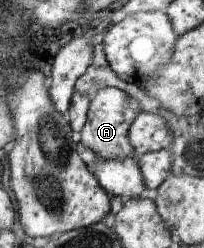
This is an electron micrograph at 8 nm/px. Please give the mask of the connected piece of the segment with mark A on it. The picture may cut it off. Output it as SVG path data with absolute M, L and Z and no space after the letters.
M117 87L100 90L91 100L89 116L83 131L78 136L82 145L94 153L96 158L122 158L122 156L136 157L136 150L130 142L132 124L143 112L140 102Z

